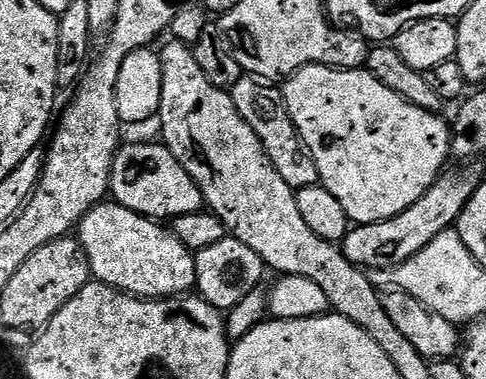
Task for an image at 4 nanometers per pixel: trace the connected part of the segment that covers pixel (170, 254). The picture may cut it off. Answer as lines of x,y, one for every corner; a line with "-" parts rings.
112,200
101,202
87,216
83,216
79,227
79,241
87,252
89,263
93,268
93,278
107,284
134,298
175,298
184,296
197,285
197,260
194,251
185,246
168,225
143,216
139,212
131,212
131,208
123,208

